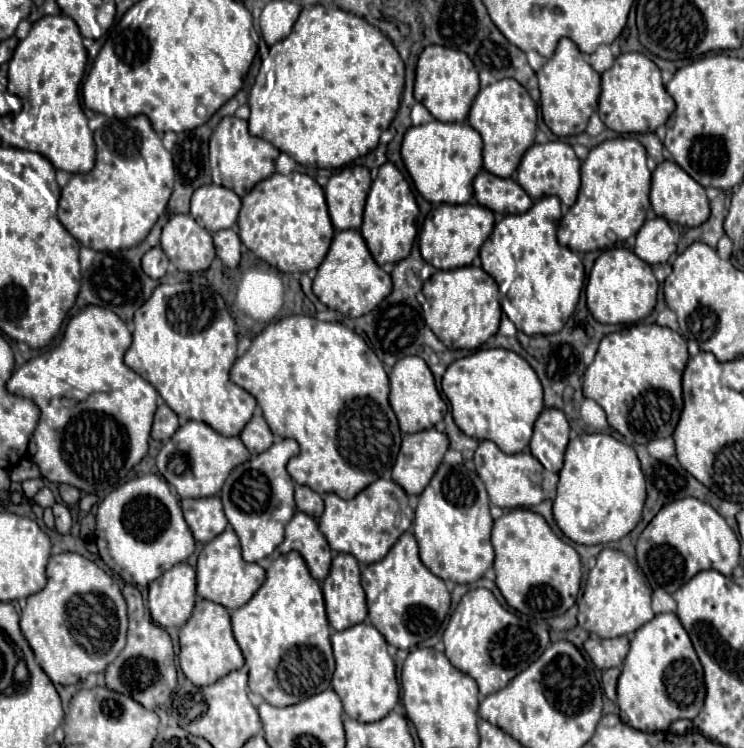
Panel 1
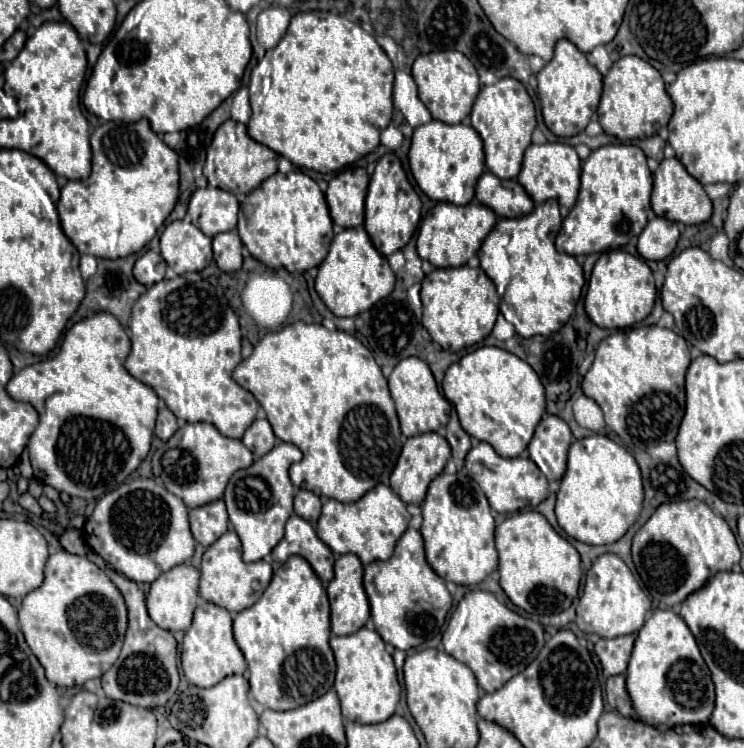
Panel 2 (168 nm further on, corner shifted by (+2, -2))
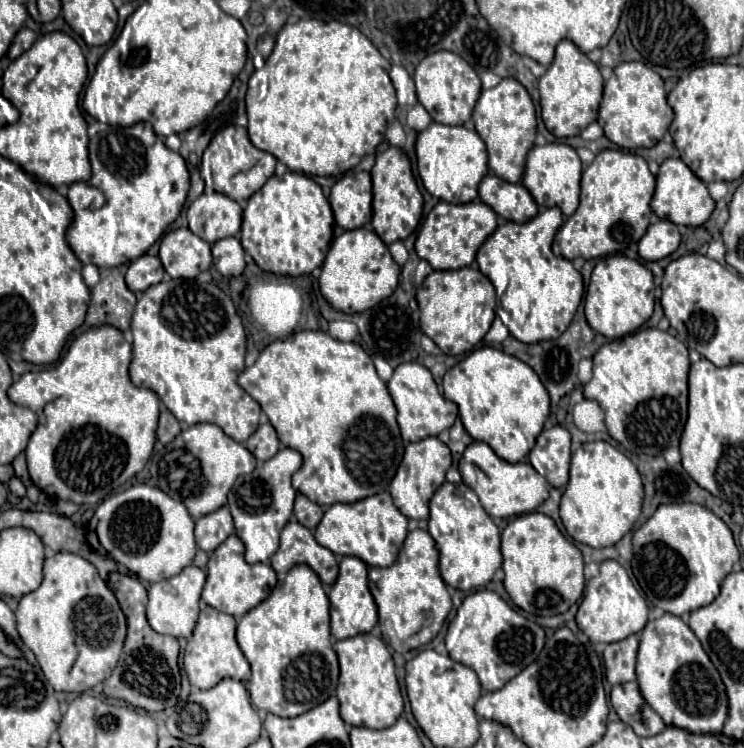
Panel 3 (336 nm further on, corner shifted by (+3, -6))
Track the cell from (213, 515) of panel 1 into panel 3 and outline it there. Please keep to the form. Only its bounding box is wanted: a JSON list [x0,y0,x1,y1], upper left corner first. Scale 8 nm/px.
[196,506,234,554]

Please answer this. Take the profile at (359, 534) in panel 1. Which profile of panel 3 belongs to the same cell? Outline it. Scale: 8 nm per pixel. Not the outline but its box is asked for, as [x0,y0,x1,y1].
[316,492,408,566]

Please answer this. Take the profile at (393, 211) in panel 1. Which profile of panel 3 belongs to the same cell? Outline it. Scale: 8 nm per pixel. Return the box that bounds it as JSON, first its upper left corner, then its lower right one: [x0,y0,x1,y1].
[372,146,424,244]

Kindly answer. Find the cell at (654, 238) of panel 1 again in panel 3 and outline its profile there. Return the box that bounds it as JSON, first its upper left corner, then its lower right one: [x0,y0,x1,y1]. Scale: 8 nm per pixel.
[640,220,680,262]

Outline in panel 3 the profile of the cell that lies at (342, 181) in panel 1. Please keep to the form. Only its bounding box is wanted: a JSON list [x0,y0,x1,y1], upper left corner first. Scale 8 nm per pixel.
[330,172,372,230]

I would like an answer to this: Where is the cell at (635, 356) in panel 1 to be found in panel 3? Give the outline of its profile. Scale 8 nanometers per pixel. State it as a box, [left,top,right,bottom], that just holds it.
[584,328,688,456]

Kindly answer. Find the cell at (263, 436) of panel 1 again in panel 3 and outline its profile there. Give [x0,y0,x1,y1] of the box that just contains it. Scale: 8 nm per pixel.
[246,424,280,460]

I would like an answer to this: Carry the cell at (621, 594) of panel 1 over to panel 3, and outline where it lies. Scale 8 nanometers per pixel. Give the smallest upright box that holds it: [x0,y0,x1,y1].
[576,560,648,642]

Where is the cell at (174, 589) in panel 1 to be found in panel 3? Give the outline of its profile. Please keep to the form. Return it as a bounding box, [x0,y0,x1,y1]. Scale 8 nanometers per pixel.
[146,566,206,638]

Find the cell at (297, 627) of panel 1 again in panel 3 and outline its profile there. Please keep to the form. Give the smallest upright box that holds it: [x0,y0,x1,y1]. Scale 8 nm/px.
[236,564,338,718]

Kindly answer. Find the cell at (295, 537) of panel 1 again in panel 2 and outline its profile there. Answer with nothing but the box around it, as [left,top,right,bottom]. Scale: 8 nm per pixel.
[271,514,335,582]

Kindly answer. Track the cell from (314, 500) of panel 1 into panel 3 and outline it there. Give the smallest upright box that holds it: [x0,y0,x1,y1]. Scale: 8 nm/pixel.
[294,494,322,530]

